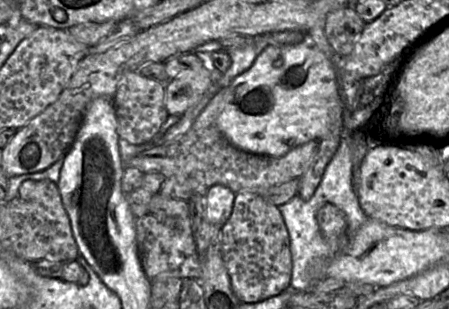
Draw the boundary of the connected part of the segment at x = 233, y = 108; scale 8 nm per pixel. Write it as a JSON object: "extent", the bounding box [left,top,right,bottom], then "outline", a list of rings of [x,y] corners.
{"extent":[217,43,342,157],"outline":[[[299,43],[288,46],[271,45],[266,47],[247,71],[233,79],[229,85],[229,102],[217,118],[217,126],[230,143],[243,151],[262,156],[282,157],[293,148],[306,142],[325,138],[332,131],[332,125],[335,125],[337,121],[342,121],[342,104],[339,95],[336,66],[328,56],[313,45]]]}

